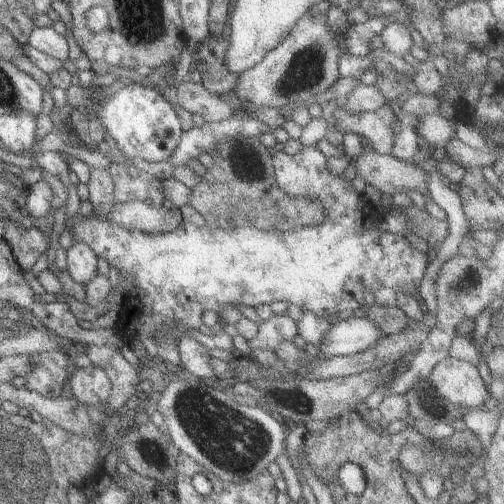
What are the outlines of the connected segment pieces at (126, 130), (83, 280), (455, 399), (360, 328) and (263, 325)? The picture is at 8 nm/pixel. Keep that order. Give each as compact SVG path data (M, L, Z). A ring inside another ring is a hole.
M134 80L128 81L124 88L117 90L102 104L98 117L106 132L114 138L118 149L130 159L167 161L183 134L180 118L176 115L173 104L152 87L144 87Z
M73 241L67 251L67 271L74 282L86 286L98 276L96 253L84 242Z
M450 356L434 365L426 382L441 399L467 409L482 407L490 397L478 367Z
M358 315L332 324L315 348L321 358L351 355L374 346L385 336L368 318Z
M277 315L261 321L257 335L250 340L252 348L261 348L275 352L281 342L293 342L298 335L296 322L289 315Z

